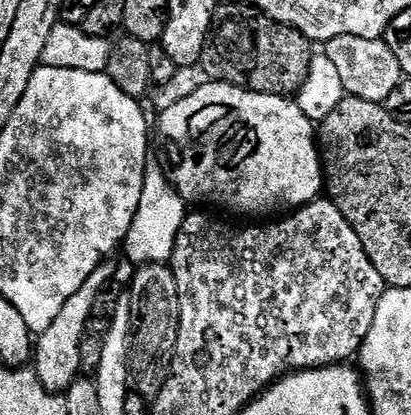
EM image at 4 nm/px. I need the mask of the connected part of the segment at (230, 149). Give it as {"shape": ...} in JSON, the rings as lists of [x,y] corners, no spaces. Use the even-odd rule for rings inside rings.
{"shape":[[[208,80],[203,84],[160,114],[166,173],[185,203],[217,202],[236,214],[272,214],[275,210],[291,211],[321,197],[324,175],[318,138],[314,124],[295,100],[283,94],[250,92],[225,82]]]}

